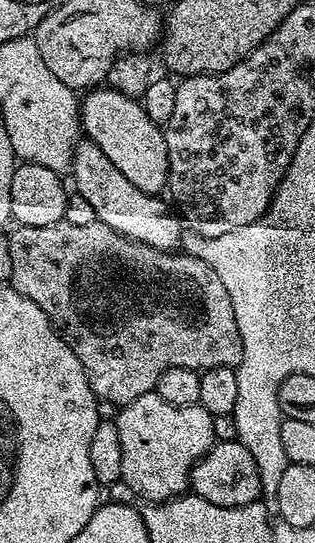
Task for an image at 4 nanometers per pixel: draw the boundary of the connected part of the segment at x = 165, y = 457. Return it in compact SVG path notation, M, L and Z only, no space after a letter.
M155 391L139 395L139 399L124 406L115 417L117 441L121 444L120 480L125 482L134 495L142 497L142 502L145 503L171 501L182 496L190 488L189 476L193 474L193 468L217 441L213 419L200 403L175 407Z

